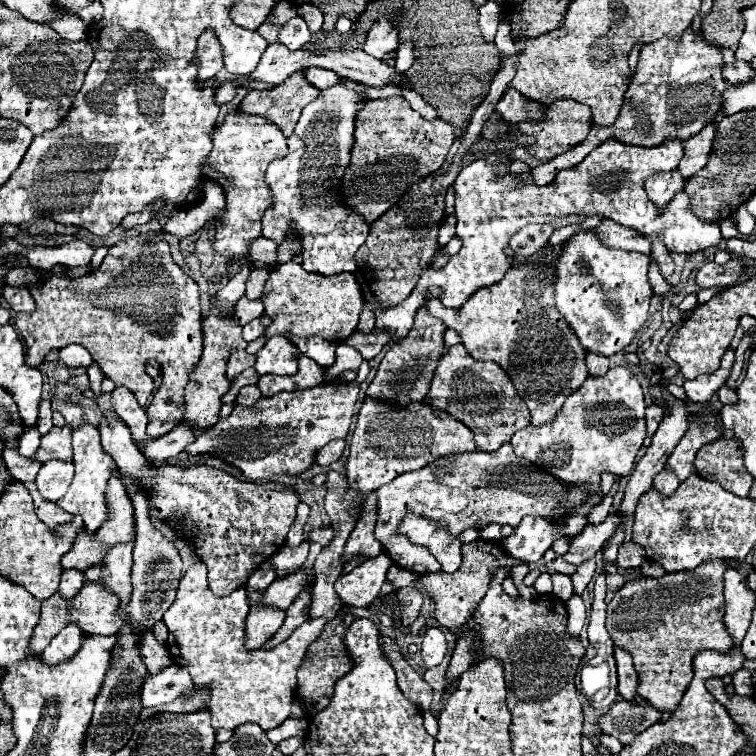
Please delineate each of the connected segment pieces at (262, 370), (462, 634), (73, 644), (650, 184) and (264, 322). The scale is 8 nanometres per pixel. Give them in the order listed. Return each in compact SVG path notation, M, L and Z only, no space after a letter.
M272 337L268 343L258 351L254 369L260 375L274 373L274 375L292 375L296 373L298 365L294 359L296 347L286 337Z
M482 539L470 541L462 545L462 565L456 573L428 573L422 579L418 579L416 585L424 585L426 591L432 595L432 601L436 603L436 619L442 627L448 627L456 637L456 651L452 655L450 667L448 667L448 679L456 681L460 677L460 673L464 673L464 669L468 669L470 665L474 665L474 647L476 643L472 641L472 631L468 631L464 627L464 623L468 621L468 617L472 615L474 607L478 605L478 601L486 595L486 589L490 585L490 571L498 569L498 567L514 567L518 561L512 557L506 557L504 549L500 543L488 543Z
M68 625L64 627L52 643L42 651L42 661L48 665L58 665L70 657L76 655L84 641L84 631L78 625Z
M666 171L666 173L658 173L652 175L656 179L646 179L644 181L644 189L653 204L658 209L664 209L666 203L684 189L684 179L678 171Z
M258 317L258 319L252 319L250 323L244 325L244 333L242 333L242 337L250 343L250 341L262 337L262 335L264 335L264 329L266 329L270 323L272 323L270 317Z

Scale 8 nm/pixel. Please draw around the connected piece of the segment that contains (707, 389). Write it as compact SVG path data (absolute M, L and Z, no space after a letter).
M728 351L722 357L722 367L712 374L699 375L694 381L686 381L684 383L684 391L688 395L688 399L694 399L698 403L708 403L710 397L724 385L724 381L730 375L734 363L734 351Z

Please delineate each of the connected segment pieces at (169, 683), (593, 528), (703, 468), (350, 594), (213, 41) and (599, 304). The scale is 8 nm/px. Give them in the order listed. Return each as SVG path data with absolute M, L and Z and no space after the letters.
M170 665L158 675L148 675L142 685L142 705L158 707L164 703L172 703L176 699L190 699L196 685L192 683L190 673L180 665Z
M612 509L604 523L584 527L584 531L572 539L570 549L564 555L564 561L580 565L582 561L594 557L602 549L602 545L612 537L612 533L616 533L616 525L620 525L620 515L618 509Z
M718 439L704 445L694 459L696 473L704 479L712 479L726 491L748 497L754 477L744 469L744 455L740 453L740 441Z
M380 553L374 559L366 559L352 573L338 577L336 593L342 599L342 603L352 607L370 605L378 597L390 565L392 565L392 559L386 553Z
M208 29L200 39L198 39L198 79L206 81L210 77L214 77L220 69L222 69L222 47L220 41L216 37L216 33L212 33L212 29Z
M578 231L564 247L544 247L528 257L528 261L540 261L546 249L552 249L552 255L556 257L558 311L576 331L584 349L610 357L628 347L644 325L654 295L646 277L650 257L634 251L610 249L600 243L596 233Z

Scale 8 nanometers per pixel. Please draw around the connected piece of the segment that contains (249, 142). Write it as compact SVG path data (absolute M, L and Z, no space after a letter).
M240 109L230 111L224 117L224 123L212 131L212 151L208 155L208 165L204 167L204 177L228 185L226 193L226 211L216 221L214 249L224 257L248 257L248 245L262 235L262 215L272 205L272 195L264 183L266 167L280 157L288 155L286 137L282 131L260 115L248 115Z

